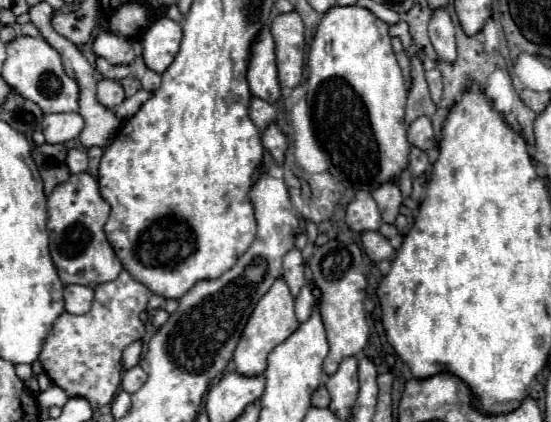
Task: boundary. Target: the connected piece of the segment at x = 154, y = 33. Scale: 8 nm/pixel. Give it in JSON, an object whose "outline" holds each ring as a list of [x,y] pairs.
{"outline":[[[160,17],[146,33],[144,33],[144,61],[152,71],[164,73],[168,65],[174,61],[182,41],[182,25]]]}

